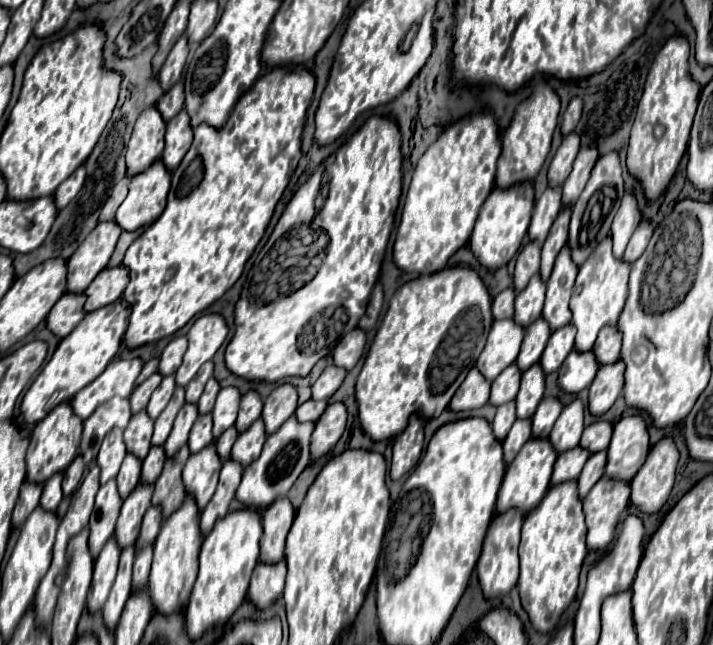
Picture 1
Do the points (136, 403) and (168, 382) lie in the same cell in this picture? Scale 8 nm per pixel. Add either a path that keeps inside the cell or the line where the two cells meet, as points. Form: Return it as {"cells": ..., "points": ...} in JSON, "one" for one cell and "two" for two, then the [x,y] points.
{"cells":"two","points":[[145,410],[148,401],[150,400],[152,393],[154,392],[154,389],[157,389],[158,385],[160,385],[160,383],[162,382],[163,376]]}

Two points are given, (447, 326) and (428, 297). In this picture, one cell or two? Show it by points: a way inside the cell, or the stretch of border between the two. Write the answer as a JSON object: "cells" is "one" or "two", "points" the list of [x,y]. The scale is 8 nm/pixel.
{"cells":"one","points":[[436,319]]}

